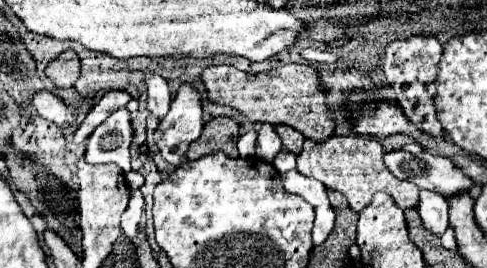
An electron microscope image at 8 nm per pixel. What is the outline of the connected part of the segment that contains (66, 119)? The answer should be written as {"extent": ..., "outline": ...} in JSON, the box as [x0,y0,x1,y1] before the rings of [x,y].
{"extent":[31,91,77,127],"outline":[[[41,91],[41,93],[35,93],[33,99],[31,99],[33,107],[49,121],[53,121],[55,125],[59,127],[65,127],[67,123],[71,123],[77,115],[77,109],[71,109],[67,107],[59,97],[55,97],[53,93],[49,91]]]}

